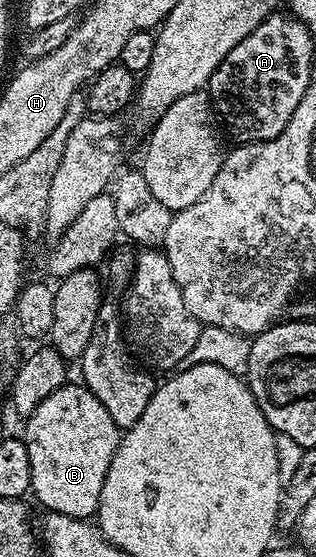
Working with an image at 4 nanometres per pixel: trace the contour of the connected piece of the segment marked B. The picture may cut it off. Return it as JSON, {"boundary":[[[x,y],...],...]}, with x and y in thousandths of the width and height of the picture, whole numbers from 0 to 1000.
{"boundary":[[[212,688],[193,691],[177,702],[165,702],[165,709],[152,709],[152,716],[139,716],[127,724],[127,731],[114,731],[114,738],[101,738],[101,745],[89,750],[79,750],[76,763],[82,763],[82,777],[76,776],[76,790],[82,801],[89,803],[89,831],[101,831],[101,867],[95,869],[101,880],[101,892],[111,892],[127,905],[136,907],[136,916],[155,917],[161,921],[187,921],[190,925],[215,925],[218,928],[253,928],[263,932],[285,932],[307,923],[310,905],[316,903],[316,874],[329,874],[329,853],[342,853],[342,838],[354,831],[354,817],[367,817],[373,808],[373,794],[380,790],[380,772],[367,767],[367,759],[354,759],[354,745],[342,745],[342,738],[329,738],[329,724],[316,724],[316,716],[304,716],[304,709],[291,709],[291,702],[272,697],[269,689],[244,688],[247,691],[231,691],[231,688]]]}

